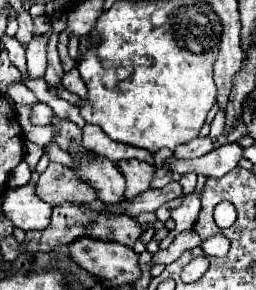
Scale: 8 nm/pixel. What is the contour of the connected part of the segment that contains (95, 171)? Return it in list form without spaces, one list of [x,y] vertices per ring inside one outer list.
[[[98,157],[92,163],[82,163],[76,167],[76,175],[88,181],[104,203],[120,203],[124,199],[126,183],[120,169],[106,157]]]

